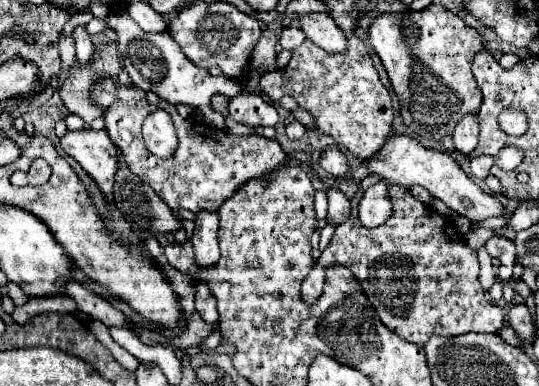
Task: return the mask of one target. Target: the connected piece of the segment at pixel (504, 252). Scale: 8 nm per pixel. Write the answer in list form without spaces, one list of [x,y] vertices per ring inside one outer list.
[[[491,237],[487,243],[485,243],[487,251],[491,257],[497,257],[501,261],[499,267],[499,278],[503,284],[510,281],[513,273],[513,263],[515,263],[515,243],[507,237]]]

